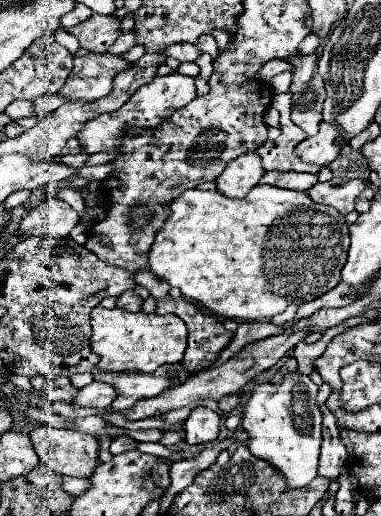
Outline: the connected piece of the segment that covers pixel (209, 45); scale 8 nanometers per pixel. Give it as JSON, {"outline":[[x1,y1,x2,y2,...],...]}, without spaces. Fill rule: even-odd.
{"outline":[[202,35,198,40,198,43,196,43,196,47,198,47,203,53,210,54,212,61,214,61,219,55,217,42,212,35]]}

